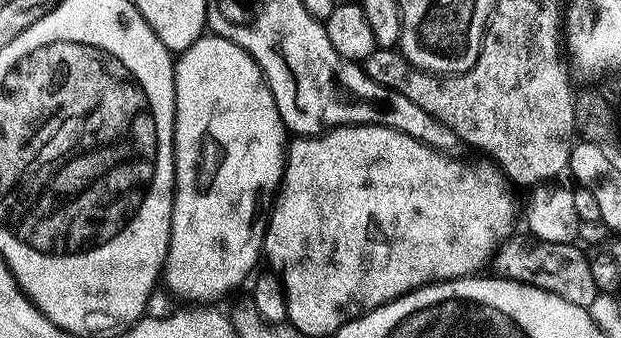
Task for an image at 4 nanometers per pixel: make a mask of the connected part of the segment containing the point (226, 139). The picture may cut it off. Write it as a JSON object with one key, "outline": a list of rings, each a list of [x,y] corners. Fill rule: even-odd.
{"outline":[[[204,34],[199,37],[199,40],[193,46],[186,49],[184,52],[178,53],[177,59],[174,61],[175,65],[175,204],[171,207],[171,241],[167,247],[167,261],[163,264],[163,271],[161,273],[162,279],[167,280],[166,287],[170,289],[176,297],[184,296],[187,300],[215,300],[218,296],[223,296],[226,292],[231,292],[251,271],[255,268],[255,263],[261,260],[261,253],[263,251],[263,231],[267,228],[265,213],[268,211],[269,205],[272,203],[273,197],[280,191],[283,183],[283,165],[285,163],[285,153],[289,143],[289,133],[283,127],[283,119],[277,110],[277,102],[273,98],[273,94],[269,90],[267,80],[263,77],[263,72],[257,66],[257,62],[245,50],[241,50],[241,46],[237,46],[233,42],[229,42],[225,38],[214,34]]]}

